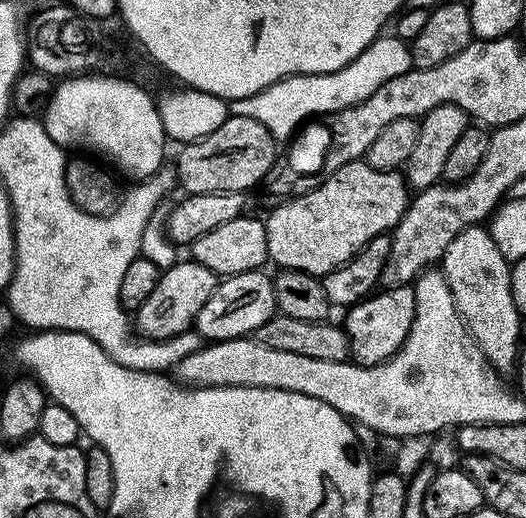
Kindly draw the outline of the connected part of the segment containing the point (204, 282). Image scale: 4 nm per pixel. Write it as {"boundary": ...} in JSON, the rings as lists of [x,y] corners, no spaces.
{"boundary":[[[179,261],[173,267],[164,268],[159,285],[147,296],[147,301],[139,305],[135,312],[135,331],[142,340],[164,341],[177,339],[185,330],[192,328],[199,317],[199,309],[207,305],[207,297],[215,293],[219,277],[192,261]]]}

